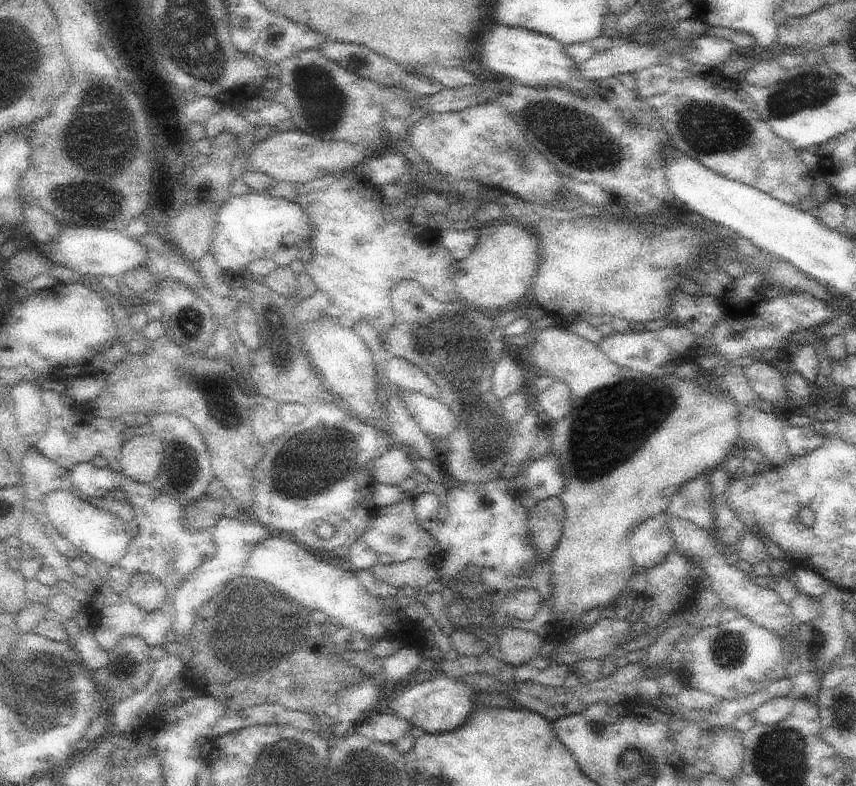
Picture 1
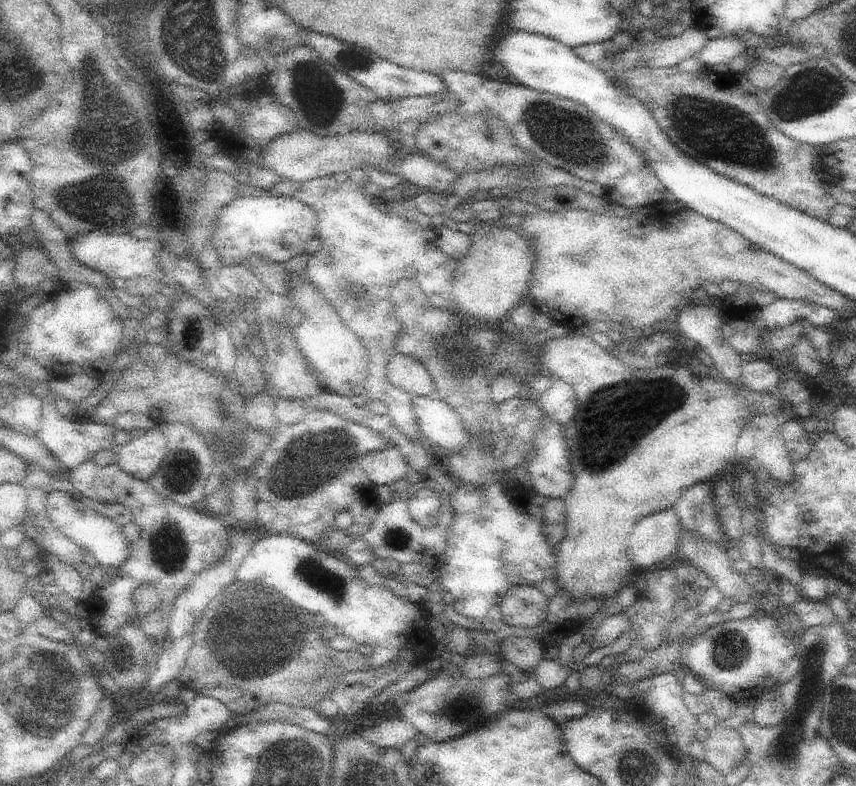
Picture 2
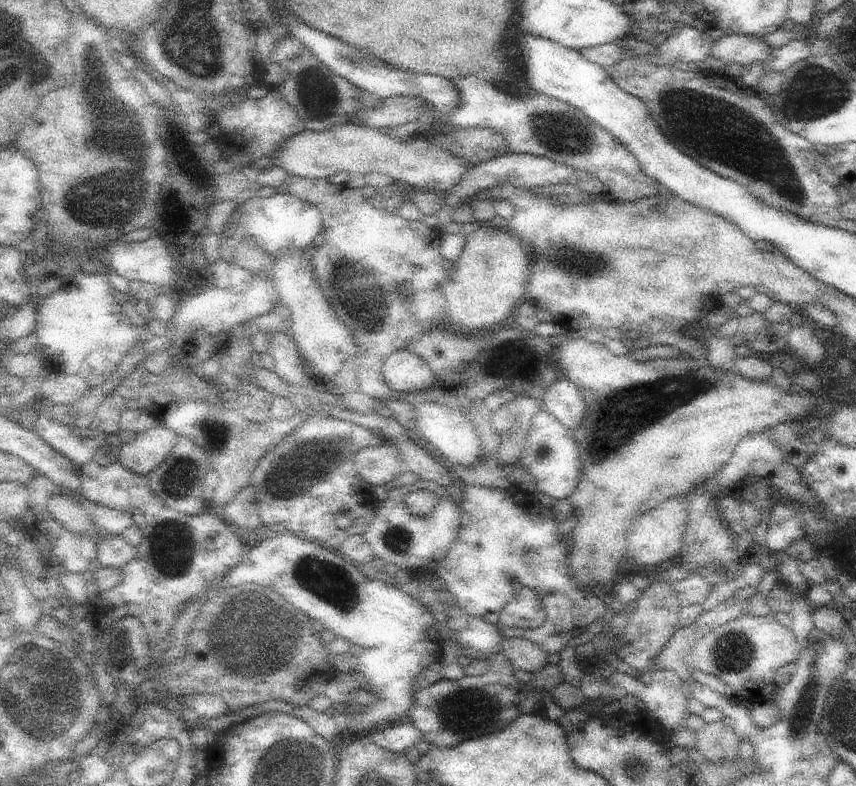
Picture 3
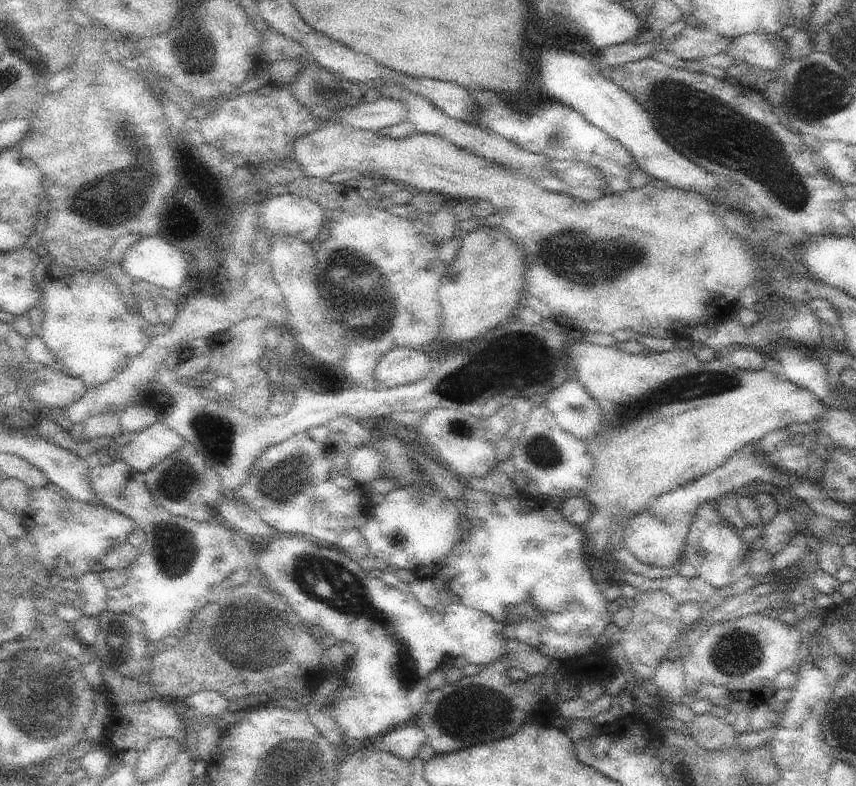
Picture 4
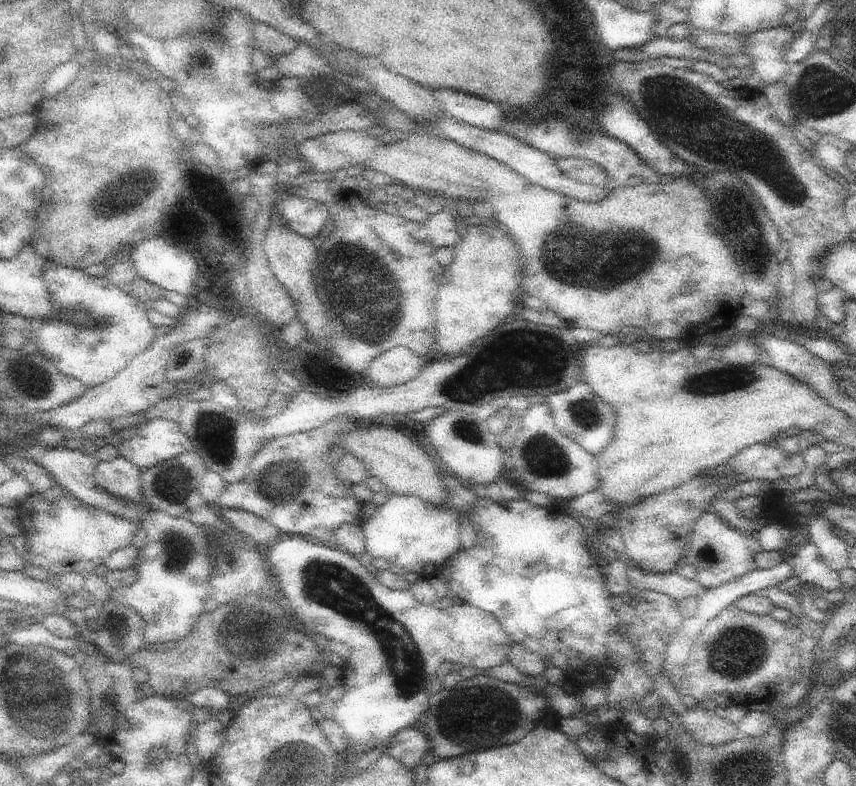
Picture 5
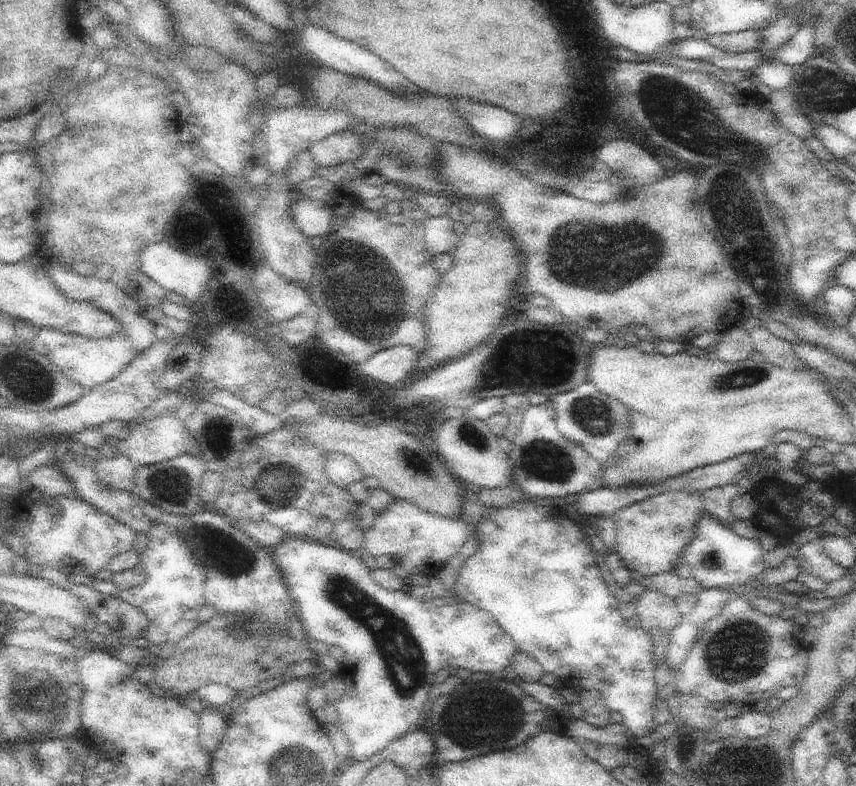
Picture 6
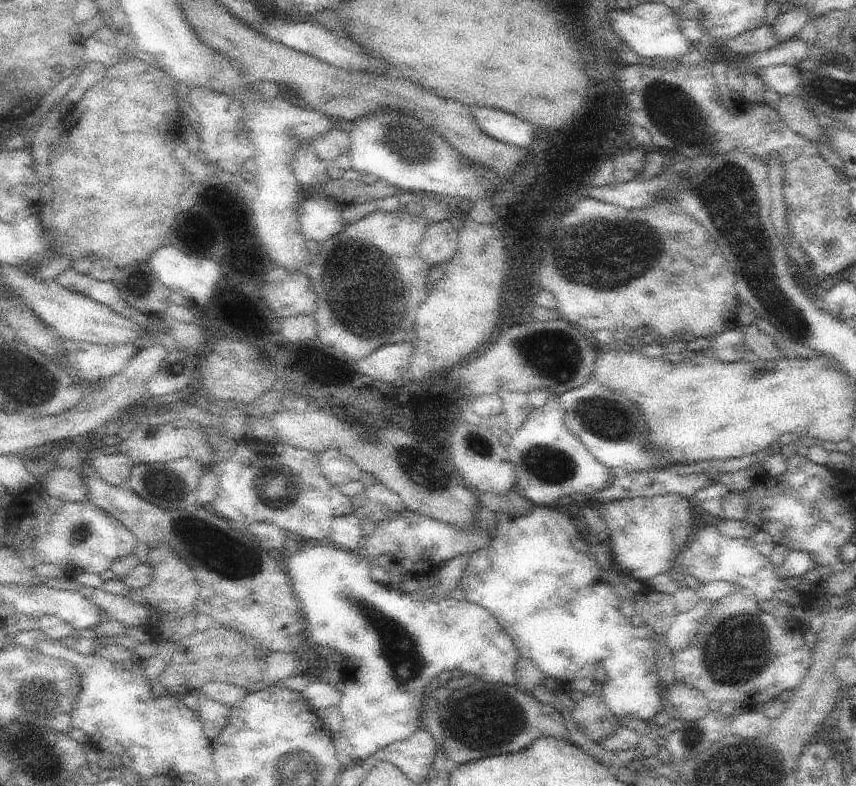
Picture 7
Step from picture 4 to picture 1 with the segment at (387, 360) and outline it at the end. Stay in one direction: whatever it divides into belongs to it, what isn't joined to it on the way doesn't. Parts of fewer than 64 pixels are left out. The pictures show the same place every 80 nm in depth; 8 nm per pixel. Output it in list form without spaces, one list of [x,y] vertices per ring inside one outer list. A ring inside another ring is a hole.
[[[400,357],[390,358],[386,362],[388,384],[399,389],[410,389],[425,394],[433,399],[440,399],[437,384],[419,367]]]

